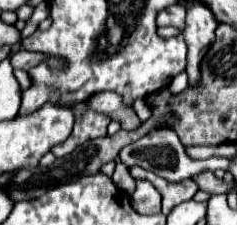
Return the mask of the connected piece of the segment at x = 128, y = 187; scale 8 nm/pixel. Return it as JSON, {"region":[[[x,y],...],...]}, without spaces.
{"region":[[[122,162],[116,164],[116,170],[114,170],[114,174],[112,174],[112,182],[114,182],[118,188],[122,188],[126,194],[132,194],[134,188],[136,188],[136,184],[134,184],[130,172],[128,172],[128,166],[122,164]]]}

